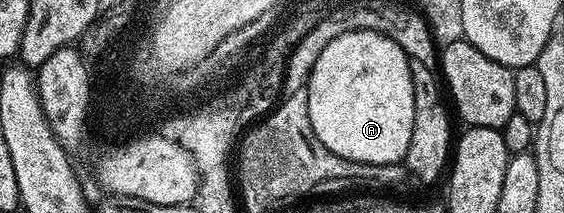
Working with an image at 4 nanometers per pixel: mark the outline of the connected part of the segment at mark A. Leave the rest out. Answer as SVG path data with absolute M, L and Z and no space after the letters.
M359 28L356 32L344 30L324 46L317 58L317 62L313 66L311 77L308 78L305 89L305 110L309 114L309 122L313 126L313 134L317 134L317 138L321 140L328 150L333 154L337 154L339 159L386 166L393 166L395 163L398 165L404 159L406 150L409 148L410 135L413 134L414 128L415 91L411 81L411 61L407 59L405 50L401 50L401 46L397 46L397 42L393 37L388 36L386 31L370 32L367 28Z

